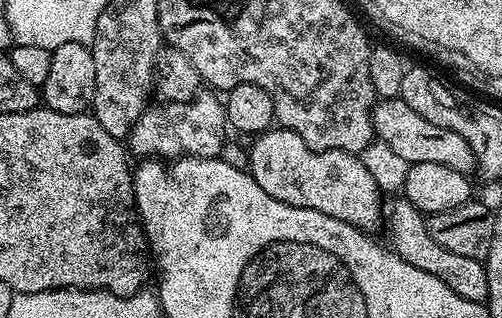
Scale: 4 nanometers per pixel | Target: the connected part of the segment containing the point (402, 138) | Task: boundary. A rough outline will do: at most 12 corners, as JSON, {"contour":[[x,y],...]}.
{"contour":[[400,96],[374,104],[376,140],[410,165],[477,164],[463,135],[427,123]]}

